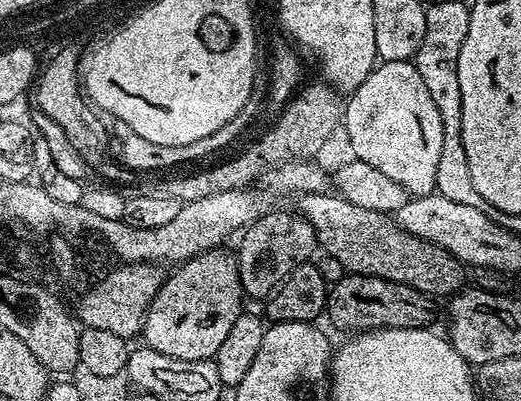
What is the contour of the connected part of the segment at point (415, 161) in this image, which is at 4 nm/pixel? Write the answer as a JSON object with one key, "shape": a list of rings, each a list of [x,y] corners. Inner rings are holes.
{"shape":[[[410,60],[388,61],[379,63],[362,85],[349,93],[344,104],[344,130],[350,139],[353,159],[368,162],[368,166],[376,166],[380,174],[392,178],[392,182],[400,182],[411,197],[428,196],[436,189],[436,170],[440,170],[440,146],[444,142],[444,126],[440,122],[440,110],[436,110],[436,102],[432,102],[432,94],[428,94],[428,86],[424,86],[424,78],[420,78],[420,70]]]}

